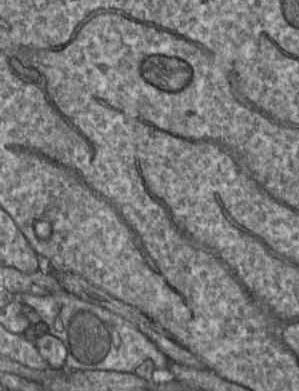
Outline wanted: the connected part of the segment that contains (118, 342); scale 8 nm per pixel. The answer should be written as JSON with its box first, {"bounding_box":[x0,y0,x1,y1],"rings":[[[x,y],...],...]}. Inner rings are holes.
{"bounding_box":[18,290,171,373],"rings":[[[65,290],[46,296],[23,293],[18,295],[18,298],[24,305],[32,307],[37,312],[41,321],[47,324],[48,333],[59,339],[65,346],[66,359],[62,368],[64,370],[101,370],[134,373],[135,369],[147,359],[152,360],[154,369],[168,369],[171,361],[159,351],[154,343],[130,322],[105,308],[86,302]]]}

